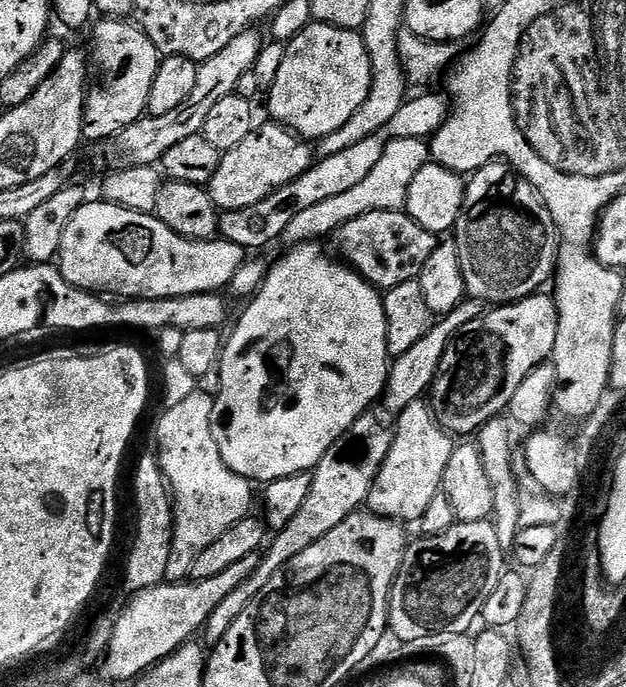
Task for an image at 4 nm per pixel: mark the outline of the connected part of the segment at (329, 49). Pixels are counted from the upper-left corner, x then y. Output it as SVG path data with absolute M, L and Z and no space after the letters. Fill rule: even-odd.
M315 22L303 28L293 40L287 41L285 57L278 69L272 87L267 89L268 112L273 121L284 125L297 137L308 142L319 142L324 136L334 134L353 118L355 112L370 92L371 62L360 32L338 30L334 26Z

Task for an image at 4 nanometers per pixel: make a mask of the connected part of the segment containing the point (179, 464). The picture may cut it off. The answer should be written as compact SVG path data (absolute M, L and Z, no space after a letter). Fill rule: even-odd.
M197 390L190 394L178 406L167 406L163 409L160 421L156 424L155 455L160 461L160 468L164 471L164 479L168 481L172 497L172 549L170 563L166 565L165 581L179 584L189 579L194 558L206 550L206 546L213 544L221 534L226 534L234 522L246 518L253 511L252 488L253 481L242 478L222 462L222 453L218 451L218 442L214 442L214 430L210 430L210 418L214 414L214 396L210 391Z

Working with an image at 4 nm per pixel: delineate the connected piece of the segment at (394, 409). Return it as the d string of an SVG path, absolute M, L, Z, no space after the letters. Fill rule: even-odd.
M465 299L463 304L459 304L448 316L441 316L433 323L432 328L426 334L426 338L421 338L406 354L395 357L391 361L388 369L388 381L384 387L382 405L391 414L399 414L410 406L410 402L421 399L431 389L434 378L438 374L438 366L442 362L442 354L446 352L446 346L460 333L462 326L466 322L474 322L474 318L482 315L481 301L476 299Z

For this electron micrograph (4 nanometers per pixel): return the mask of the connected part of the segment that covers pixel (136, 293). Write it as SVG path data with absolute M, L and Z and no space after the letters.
M85 202L70 218L62 234L58 255L58 267L62 278L70 286L83 292L107 294L112 298L129 300L153 300L171 296L189 296L199 292L220 292L227 289L230 278L246 259L245 249L223 238L211 240L187 240L166 226L155 214L135 212L117 204Z

